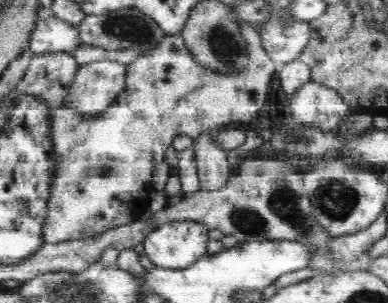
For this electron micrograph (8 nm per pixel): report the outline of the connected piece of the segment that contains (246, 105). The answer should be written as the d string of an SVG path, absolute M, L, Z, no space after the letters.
M237 19L240 30L247 41L249 66L239 74L220 76L216 72L208 72L200 68L190 56L183 37L165 35L164 39L149 52L139 55L133 62L126 64L126 87L118 94L114 103L101 111L97 118L84 120L74 110L51 107L51 132L55 148L55 182L51 184L51 196L47 200L47 218L43 226L42 241L44 244L57 245L60 242L79 241L84 238L95 237L109 229L138 221L139 212L149 204L137 204L137 192L145 182L151 182L153 168L163 162L165 150L171 146L176 136L199 138L203 132L218 132L223 124L234 122L244 124L249 122L257 112L264 110L269 84L273 80L278 66L272 61L263 47L263 39L249 23Z

